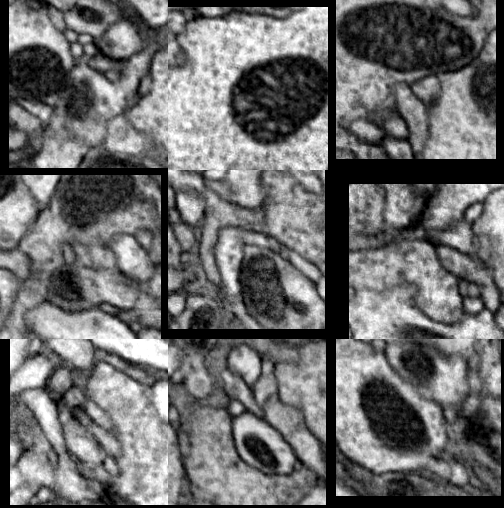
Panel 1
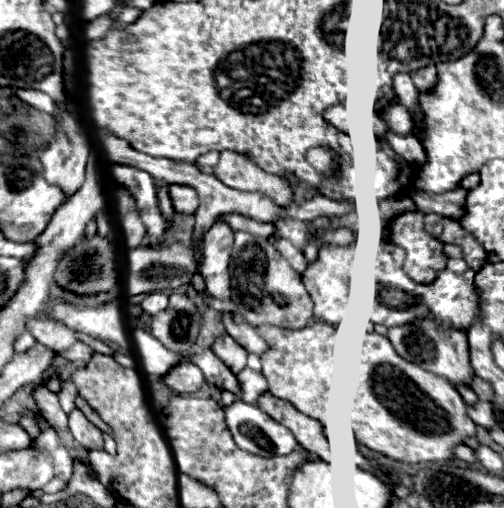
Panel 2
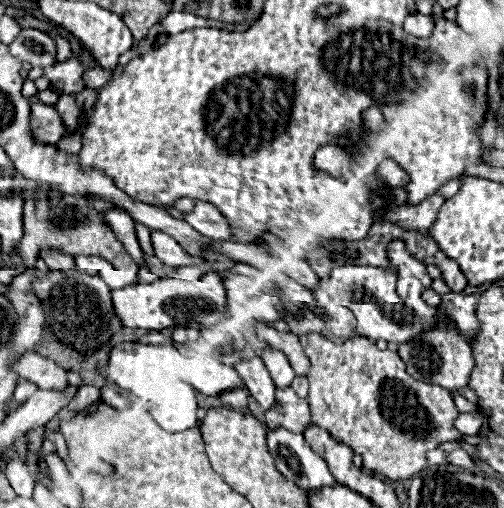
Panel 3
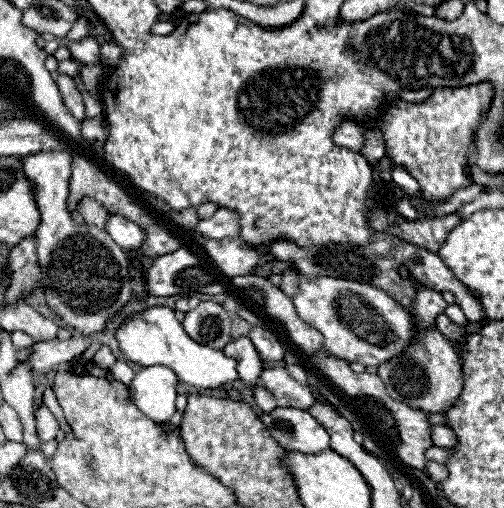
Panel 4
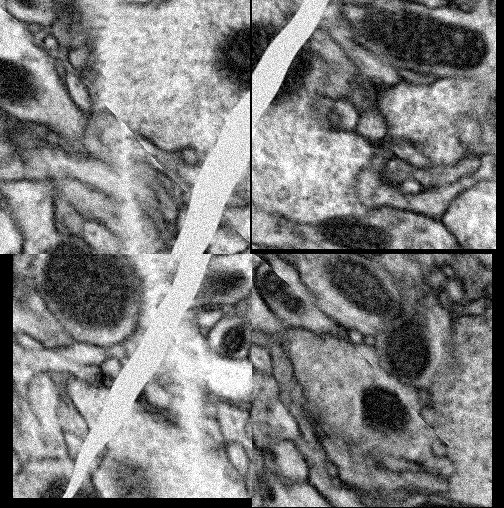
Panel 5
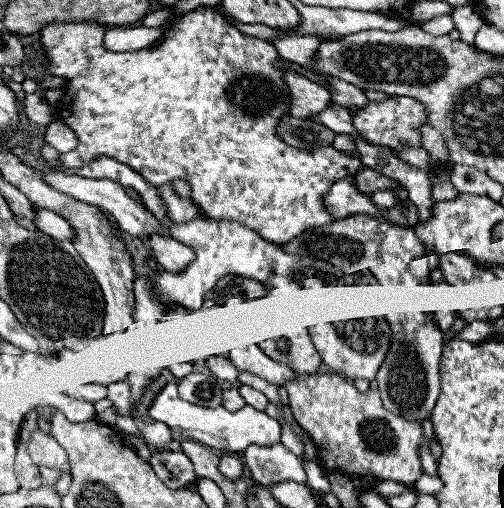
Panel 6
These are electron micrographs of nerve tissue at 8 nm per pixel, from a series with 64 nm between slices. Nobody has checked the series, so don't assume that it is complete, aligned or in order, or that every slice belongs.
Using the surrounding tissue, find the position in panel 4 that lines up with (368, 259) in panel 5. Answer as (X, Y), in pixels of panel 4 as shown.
(366, 288)

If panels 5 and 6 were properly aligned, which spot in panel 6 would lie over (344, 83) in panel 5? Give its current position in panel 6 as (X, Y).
(321, 109)

